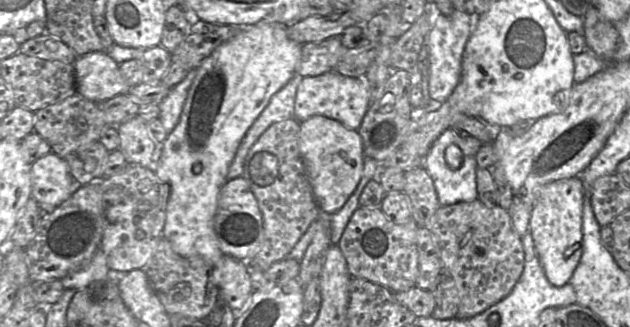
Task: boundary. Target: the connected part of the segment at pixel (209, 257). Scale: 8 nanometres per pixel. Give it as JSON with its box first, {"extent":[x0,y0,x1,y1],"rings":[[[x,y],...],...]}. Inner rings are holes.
{"extent":[155,21,302,266],"rings":[[[260,21],[253,25],[229,25],[239,28],[240,32],[217,47],[213,53],[204,59],[200,66],[197,68],[196,76],[189,88],[186,101],[183,106],[183,110],[178,124],[174,130],[168,134],[167,138],[163,142],[162,155],[157,163],[157,169],[155,171],[159,179],[166,182],[170,186],[170,196],[167,203],[166,219],[163,228],[162,236],[167,239],[174,252],[182,257],[200,256],[207,263],[214,266],[219,259],[224,255],[219,248],[219,242],[215,234],[215,214],[217,210],[218,198],[220,191],[224,184],[227,182],[226,177],[229,166],[236,154],[236,151],[243,140],[245,134],[259,117],[265,107],[268,105],[272,96],[278,92],[287,82],[296,75],[296,70],[301,58],[302,44],[291,40],[287,36],[287,26],[277,22]]]}

